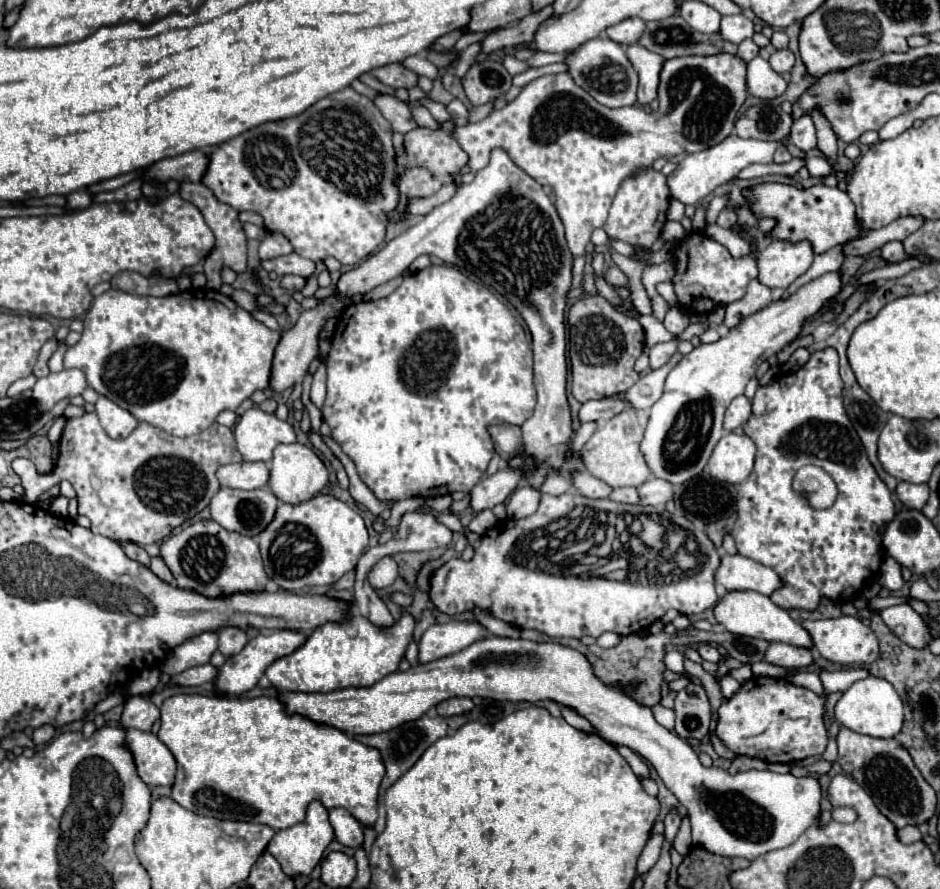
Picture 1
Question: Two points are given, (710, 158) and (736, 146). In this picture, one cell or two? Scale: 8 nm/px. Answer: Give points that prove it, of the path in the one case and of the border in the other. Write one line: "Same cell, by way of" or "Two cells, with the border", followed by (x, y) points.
Same cell, by way of (723, 153)

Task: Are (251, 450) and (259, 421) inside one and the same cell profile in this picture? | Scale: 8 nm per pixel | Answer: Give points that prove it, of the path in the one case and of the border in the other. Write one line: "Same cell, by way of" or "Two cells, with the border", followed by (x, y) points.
Same cell, by way of (249, 433)

